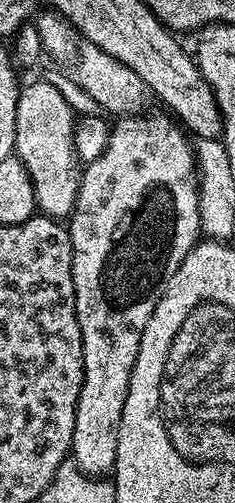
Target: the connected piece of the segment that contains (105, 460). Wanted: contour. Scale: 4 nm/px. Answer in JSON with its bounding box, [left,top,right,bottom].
[69,115,201,477]

